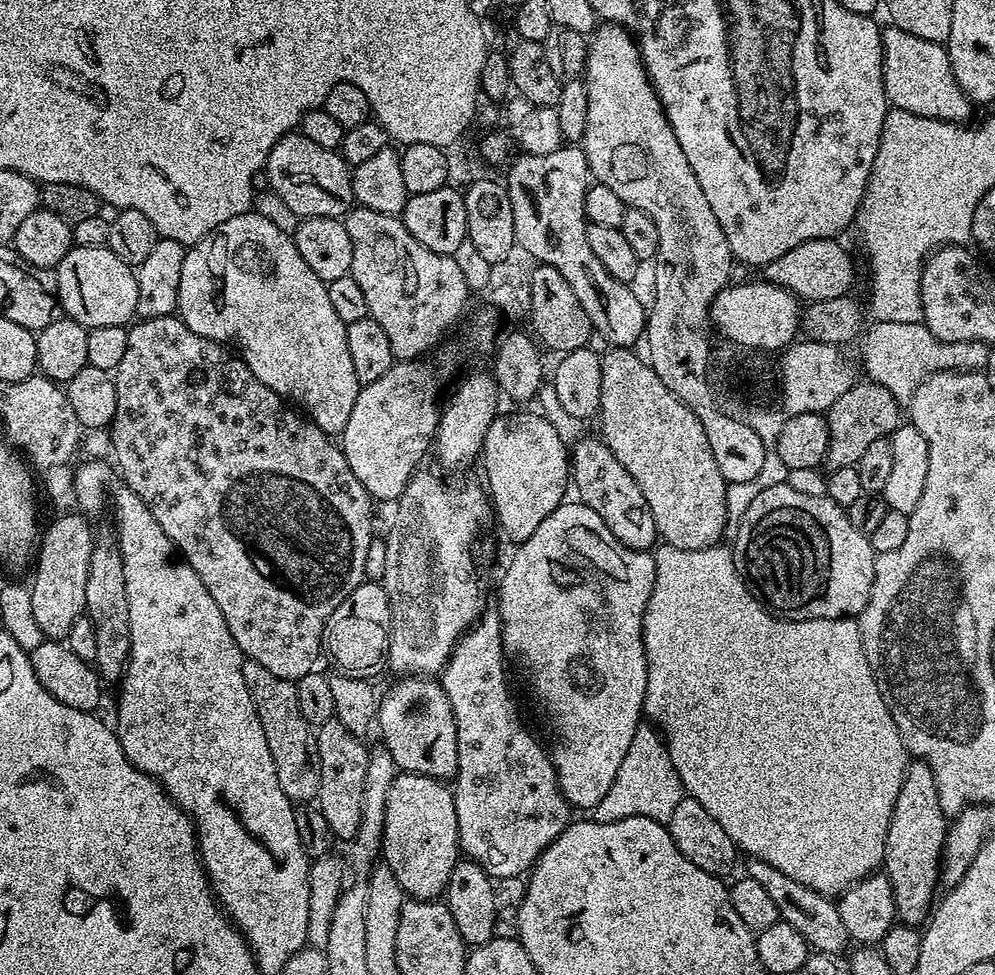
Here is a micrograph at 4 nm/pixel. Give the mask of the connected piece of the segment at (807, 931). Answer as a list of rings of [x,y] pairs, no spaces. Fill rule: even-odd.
[[[749,859],[747,863],[747,879],[759,882],[765,890],[770,890],[770,898],[774,906],[778,906],[781,920],[794,926],[794,930],[798,930],[798,934],[806,938],[809,949],[833,958],[840,958],[840,955],[843,957],[849,951],[848,931],[846,925],[842,923],[842,914],[838,914],[835,899],[824,896],[818,890],[810,890],[810,886],[802,886],[802,882],[782,874],[782,870],[770,866],[768,862]]]

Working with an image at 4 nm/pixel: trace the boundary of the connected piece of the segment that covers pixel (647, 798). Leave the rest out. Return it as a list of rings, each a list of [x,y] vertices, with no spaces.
[[[641,722],[638,730],[634,730],[626,758],[622,758],[622,766],[618,766],[618,774],[606,798],[602,798],[594,810],[594,819],[599,824],[618,822],[622,818],[650,818],[666,822],[684,795],[684,787],[678,778],[678,770],[674,770],[674,762],[670,762],[663,735],[651,723]]]

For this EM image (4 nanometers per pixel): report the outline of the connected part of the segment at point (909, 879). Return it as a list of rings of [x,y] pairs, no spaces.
[[[909,763],[902,778],[902,790],[898,790],[894,810],[890,814],[882,865],[883,875],[887,876],[894,890],[896,915],[901,924],[923,925],[934,907],[938,896],[936,883],[939,885],[942,880],[944,843],[949,823],[949,817],[945,816],[938,802],[938,790],[930,766]]]

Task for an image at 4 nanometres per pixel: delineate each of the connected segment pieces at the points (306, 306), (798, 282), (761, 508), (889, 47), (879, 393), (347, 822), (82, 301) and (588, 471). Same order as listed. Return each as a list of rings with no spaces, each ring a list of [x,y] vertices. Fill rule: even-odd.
[[[249,210],[238,214],[238,218],[230,218],[230,222],[222,222],[222,226],[218,226],[210,235],[191,245],[185,251],[182,262],[182,278],[178,282],[178,298],[176,299],[178,315],[182,323],[190,326],[190,330],[194,330],[194,334],[198,334],[202,338],[217,340],[220,344],[235,350],[244,365],[250,370],[250,374],[254,374],[254,378],[258,378],[258,382],[262,382],[262,386],[274,390],[274,394],[278,394],[289,405],[299,409],[326,435],[333,438],[339,437],[346,430],[346,421],[350,418],[350,410],[354,410],[354,402],[362,387],[358,382],[358,374],[354,374],[354,361],[350,358],[350,346],[346,346],[348,325],[342,322],[342,318],[338,318],[334,305],[330,302],[327,283],[320,280],[318,274],[314,274],[314,270],[310,270],[310,266],[306,266],[306,258],[302,258],[302,254],[298,254],[295,239],[289,233],[287,236],[270,217],[263,216],[262,213],[256,211]]]
[[[811,239],[800,246],[794,246],[781,258],[763,267],[762,276],[768,283],[782,286],[792,292],[797,299],[814,302],[825,301],[847,295],[854,282],[854,264],[847,250],[837,239]]]
[[[785,482],[770,486],[770,490],[762,490],[762,494],[758,494],[758,498],[754,498],[754,503],[746,509],[732,548],[738,574],[769,612],[786,620],[859,617],[870,598],[870,586],[874,586],[878,553],[872,549],[866,536],[850,526],[847,511],[839,508],[827,494],[815,496],[790,485]]]
[[[888,26],[880,33],[884,51],[884,89],[892,108],[901,108],[922,118],[947,120],[949,124],[964,124],[974,111],[972,101],[966,98],[962,86],[954,78],[945,45],[914,38],[906,30]]]
[[[858,382],[842,398],[838,398],[828,407],[826,413],[828,421],[828,457],[826,464],[829,469],[842,466],[856,467],[858,458],[862,458],[864,451],[878,442],[878,438],[891,436],[892,431],[902,423],[902,404],[886,390],[886,386],[878,386],[871,382]]]
[[[330,719],[325,724],[319,725],[315,729],[316,745],[318,746],[318,762],[320,763],[320,773],[322,782],[320,783],[320,794],[318,797],[318,807],[322,818],[326,818],[326,823],[330,826],[333,837],[337,841],[351,841],[354,833],[358,830],[358,822],[362,818],[362,790],[366,786],[366,766],[368,765],[369,745],[364,745],[365,741],[361,737],[350,734],[346,726],[336,719]]]
[[[73,246],[54,271],[63,315],[69,320],[76,320],[83,328],[127,325],[136,316],[138,282],[133,265],[122,262],[122,258],[118,258],[118,254],[111,252],[107,246]]]
[[[581,438],[570,448],[570,480],[579,503],[586,505],[602,522],[606,522],[606,530],[622,542],[622,546],[633,548],[639,552],[649,551],[657,543],[658,537],[654,526],[654,514],[650,514],[650,506],[646,506],[646,498],[642,498],[642,490],[638,490],[638,482],[630,478],[626,466],[614,458],[614,454],[604,444],[603,439],[588,440]]]

